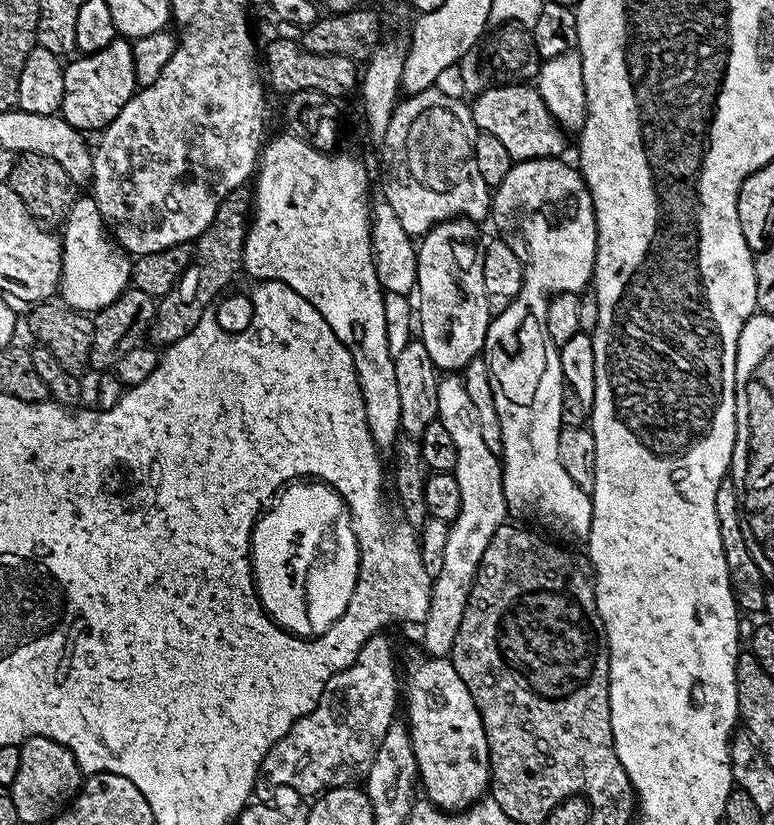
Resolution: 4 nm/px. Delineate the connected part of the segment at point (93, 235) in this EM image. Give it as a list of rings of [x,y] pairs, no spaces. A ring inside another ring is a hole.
[[[81,195],[72,203],[72,208],[63,221],[62,270],[58,296],[67,307],[85,314],[101,312],[114,298],[129,287],[133,261],[110,235],[96,201],[91,195]]]

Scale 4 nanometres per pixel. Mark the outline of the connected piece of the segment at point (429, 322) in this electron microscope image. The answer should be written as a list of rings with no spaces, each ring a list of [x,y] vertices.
[[[457,218],[445,224],[436,224],[419,241],[416,250],[416,286],[420,292],[418,304],[418,338],[426,346],[434,366],[441,373],[456,374],[467,366],[474,357],[484,351],[484,339],[488,333],[490,313],[486,302],[485,279],[482,278],[484,253],[481,245],[476,245],[477,225],[471,220]]]

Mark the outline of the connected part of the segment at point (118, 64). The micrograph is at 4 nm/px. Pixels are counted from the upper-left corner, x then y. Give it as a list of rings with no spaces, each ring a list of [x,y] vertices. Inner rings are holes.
[[[118,38],[110,42],[106,50],[77,55],[72,62],[72,65],[68,64],[64,68],[65,96],[60,112],[66,123],[79,128],[81,132],[99,133],[108,127],[122,106],[126,106],[126,102],[130,102],[130,98],[138,91],[131,43],[127,39]]]

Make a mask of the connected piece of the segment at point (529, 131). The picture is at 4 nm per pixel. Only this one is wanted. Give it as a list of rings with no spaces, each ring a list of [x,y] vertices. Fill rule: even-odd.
[[[528,82],[500,83],[504,84],[497,88],[488,86],[483,92],[475,93],[473,100],[476,101],[471,101],[470,107],[477,129],[500,139],[513,162],[563,157],[569,137],[546,108],[542,94],[538,94],[535,86]]]

